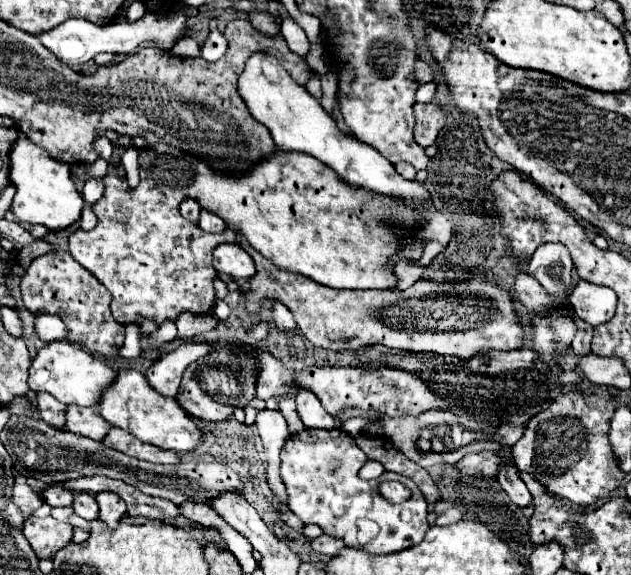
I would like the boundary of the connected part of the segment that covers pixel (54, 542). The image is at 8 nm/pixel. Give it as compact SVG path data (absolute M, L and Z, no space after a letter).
M29 517L23 525L23 535L33 547L39 559L51 559L55 553L67 545L73 537L73 527L69 523L57 521L53 517Z

